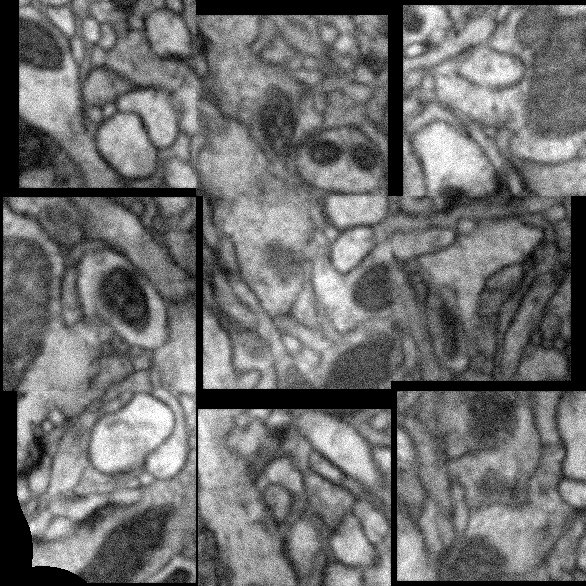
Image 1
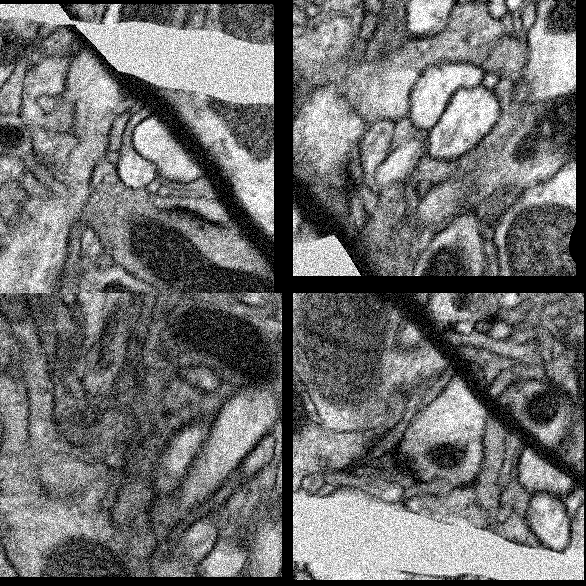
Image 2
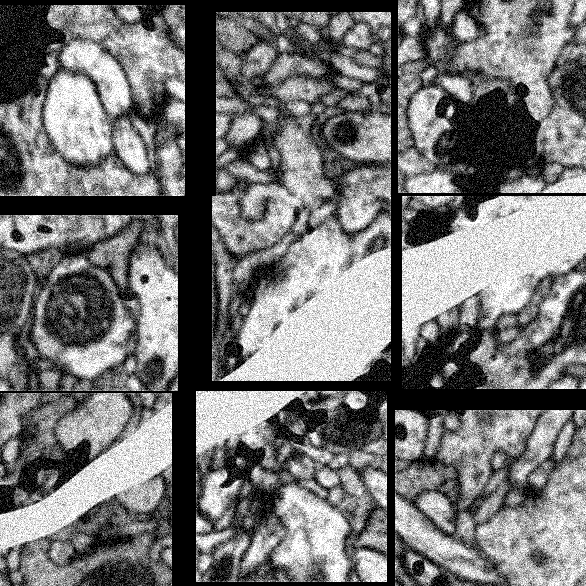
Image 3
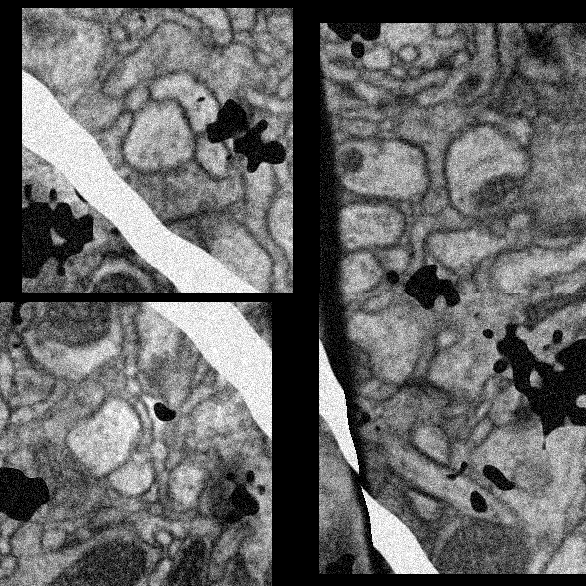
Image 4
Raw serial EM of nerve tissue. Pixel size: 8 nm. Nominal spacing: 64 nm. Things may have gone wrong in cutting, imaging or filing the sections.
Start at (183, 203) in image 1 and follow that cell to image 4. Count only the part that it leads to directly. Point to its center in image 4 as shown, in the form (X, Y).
(211, 154)

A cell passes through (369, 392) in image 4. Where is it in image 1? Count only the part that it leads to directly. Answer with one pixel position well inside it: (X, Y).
(381, 421)

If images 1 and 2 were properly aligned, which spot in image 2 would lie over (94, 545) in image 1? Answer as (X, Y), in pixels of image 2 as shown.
(199, 243)

